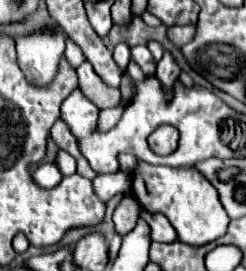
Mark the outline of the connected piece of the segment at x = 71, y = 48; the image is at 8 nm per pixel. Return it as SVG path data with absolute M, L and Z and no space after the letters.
M70 38L66 40L66 60L70 62L70 66L75 69L78 68L84 61L85 57L82 50L78 49L79 46L74 44Z

